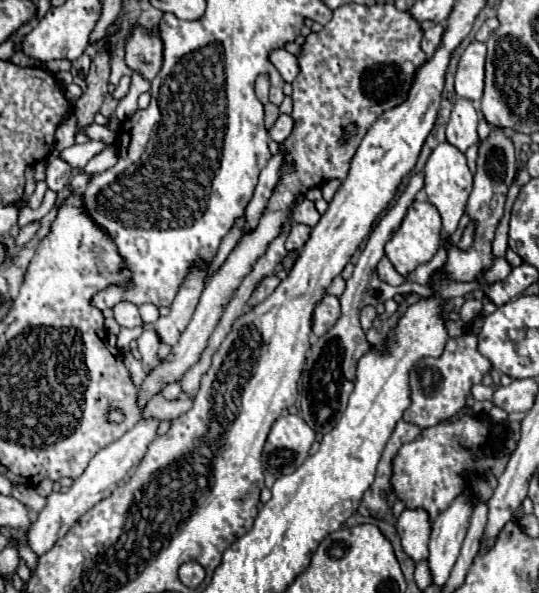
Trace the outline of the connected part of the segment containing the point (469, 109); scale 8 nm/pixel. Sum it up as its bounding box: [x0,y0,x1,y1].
[446,99,478,153]

